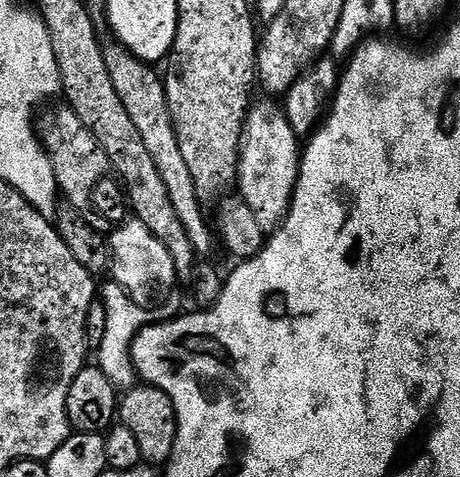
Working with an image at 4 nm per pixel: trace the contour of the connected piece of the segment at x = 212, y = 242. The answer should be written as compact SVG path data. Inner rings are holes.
M119 45L104 47L104 60L106 69L110 69L110 81L114 81L114 89L118 89L118 97L122 97L122 105L126 105L126 113L130 113L130 121L134 121L139 135L142 136L142 145L154 157L154 165L158 165L158 173L162 173L162 181L166 184L166 193L170 193L170 202L174 205L174 213L178 213L178 221L182 221L182 229L186 229L186 237L190 237L190 245L194 245L197 256L212 257L218 251L218 239L210 226L210 219L204 216L202 200L198 189L194 185L194 177L190 177L190 168L186 166L186 160L182 158L182 149L178 149L178 137L174 133L174 125L170 117L170 105L166 101L164 92L164 80L159 74L155 75L153 68L140 59L135 59L128 51Z

